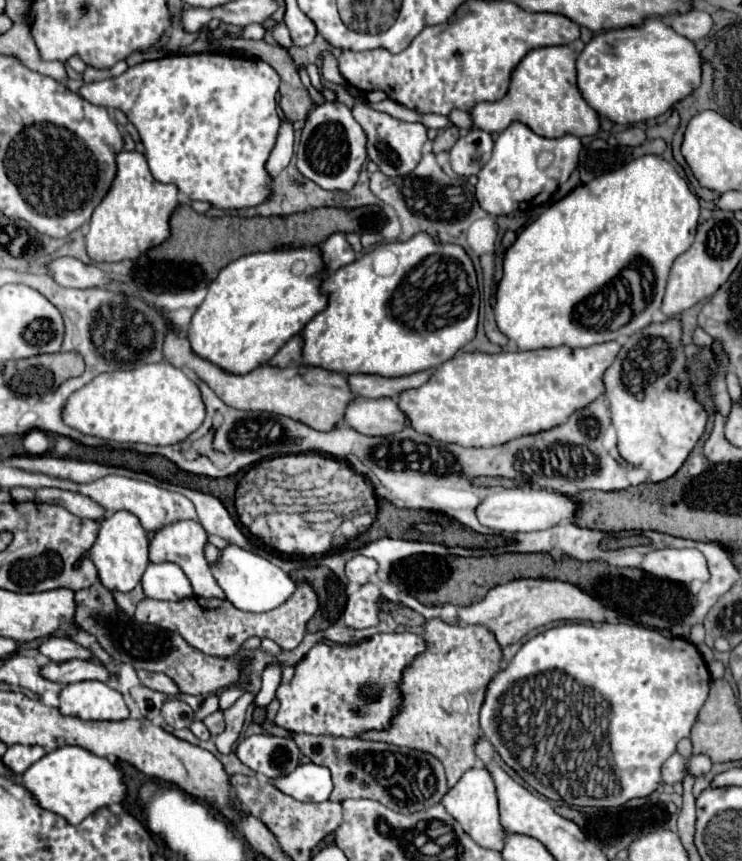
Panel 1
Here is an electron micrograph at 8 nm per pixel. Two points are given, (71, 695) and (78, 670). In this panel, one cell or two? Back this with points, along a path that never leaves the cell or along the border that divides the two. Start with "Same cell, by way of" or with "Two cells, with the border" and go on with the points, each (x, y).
Two cells, with the border (64, 686), (68, 685), (69, 683), (76, 683), (86, 680), (99, 680), (103, 681), (103, 683), (115, 685)

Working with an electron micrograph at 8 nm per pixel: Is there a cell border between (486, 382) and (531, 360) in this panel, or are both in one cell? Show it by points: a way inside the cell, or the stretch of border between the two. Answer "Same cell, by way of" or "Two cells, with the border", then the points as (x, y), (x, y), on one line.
Same cell, by way of (514, 384)

